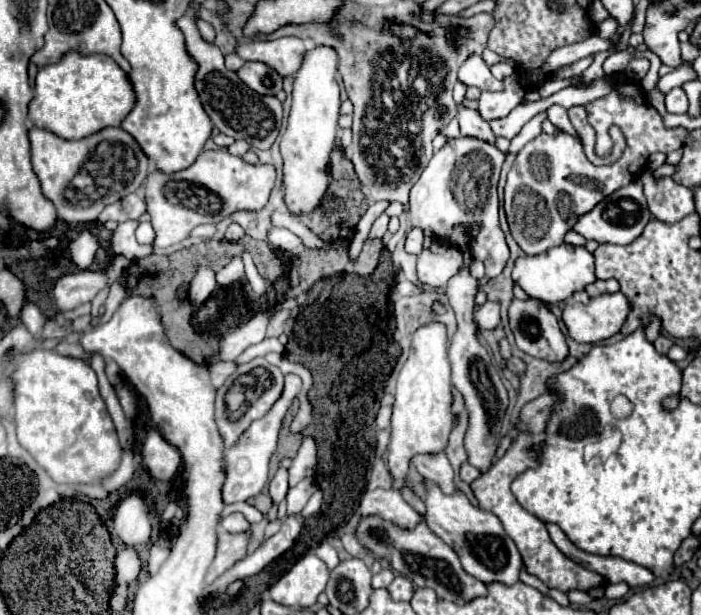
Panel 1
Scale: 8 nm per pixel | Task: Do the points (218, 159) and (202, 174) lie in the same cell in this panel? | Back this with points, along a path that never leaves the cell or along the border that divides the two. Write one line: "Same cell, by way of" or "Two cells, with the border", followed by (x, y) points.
Same cell, by way of (212, 166)

